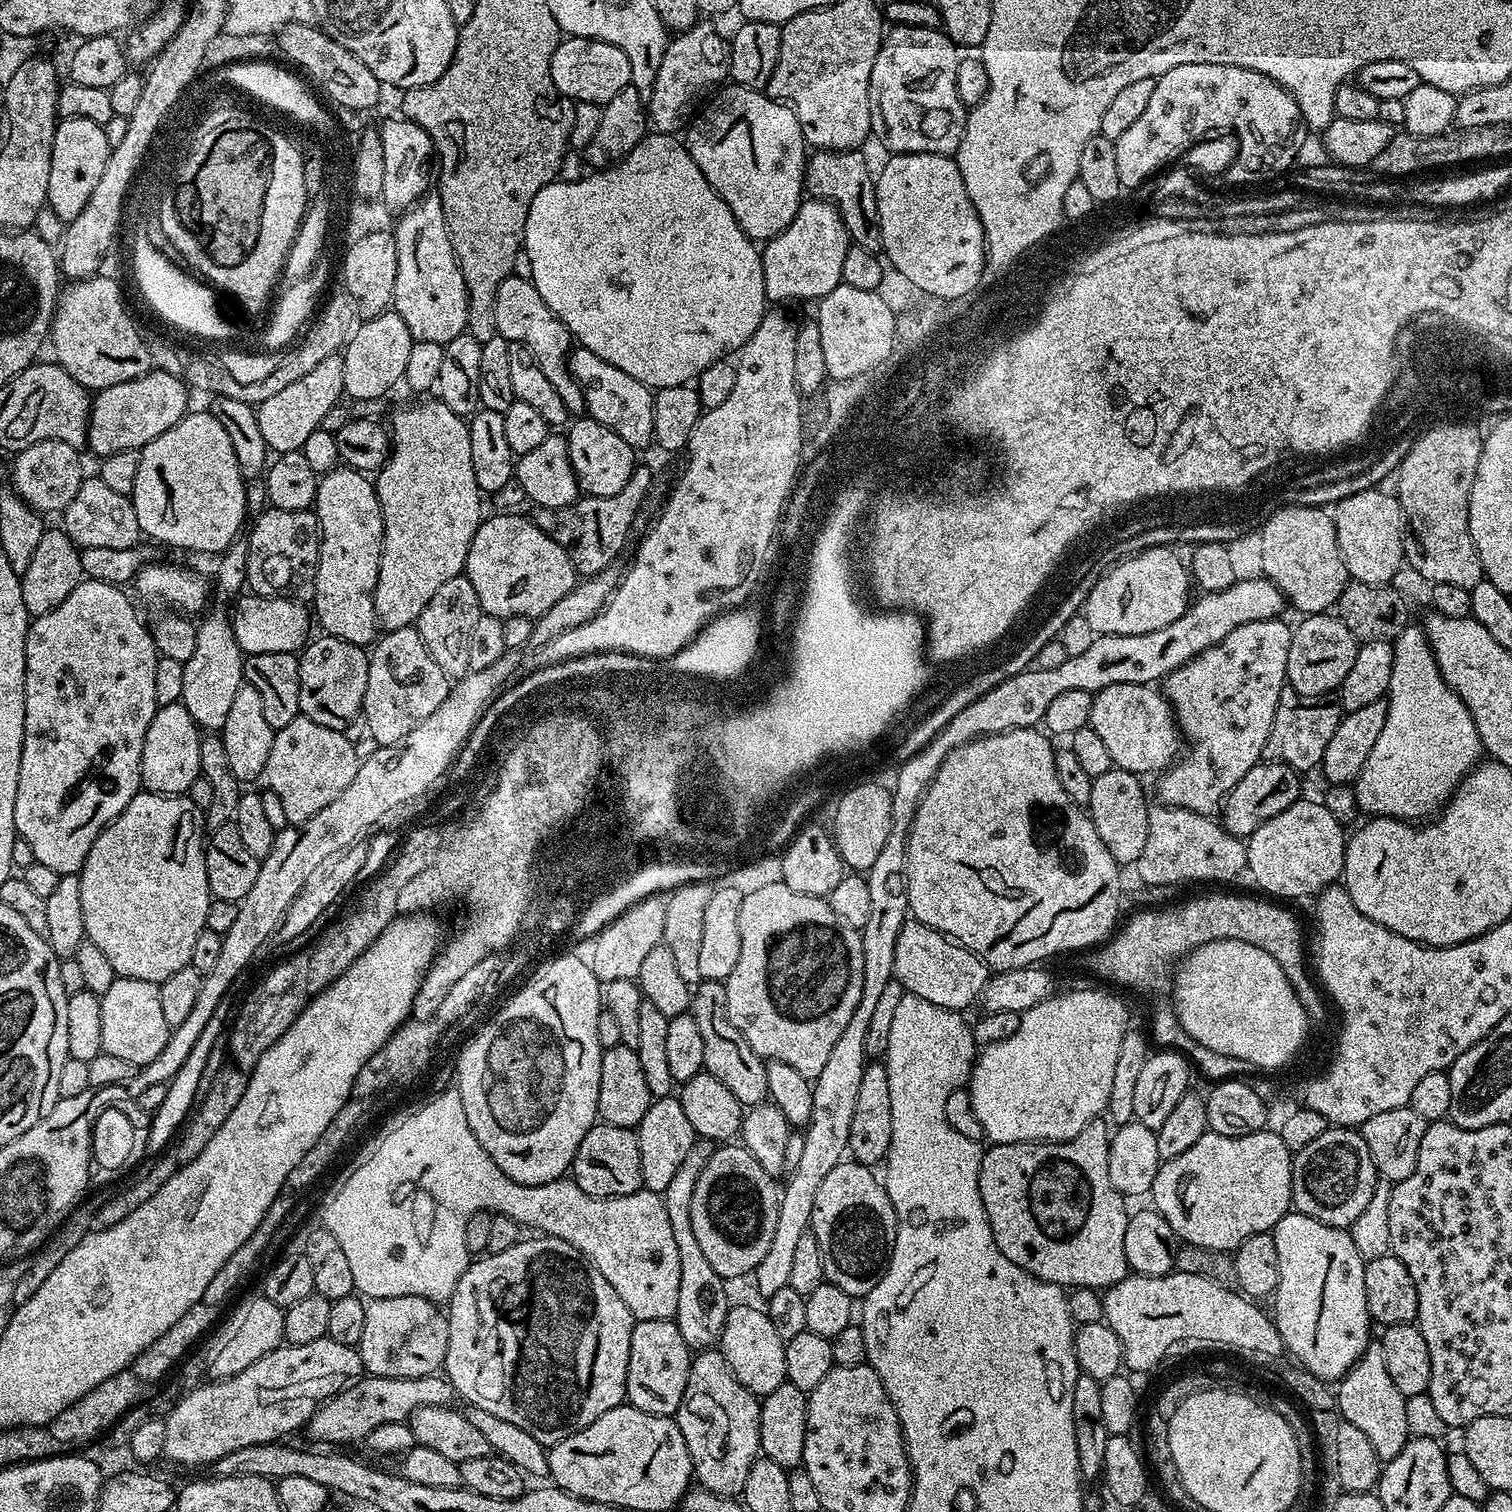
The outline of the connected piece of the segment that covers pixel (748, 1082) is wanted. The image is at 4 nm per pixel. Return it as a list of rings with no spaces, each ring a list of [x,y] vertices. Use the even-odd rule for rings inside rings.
[[[701,980],[695,985],[692,993],[690,1014],[694,1022],[698,1022],[698,1031],[702,1034],[702,1050],[704,1051],[703,1071],[709,1072],[738,1102],[745,1106],[755,1106],[765,1103],[768,1096],[765,1061],[757,1056],[755,1050],[742,1038],[742,1034],[730,1022],[726,1006],[726,990],[718,980]]]

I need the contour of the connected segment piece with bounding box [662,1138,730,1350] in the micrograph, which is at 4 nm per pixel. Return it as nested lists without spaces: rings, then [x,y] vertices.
[[[700,1138],[696,1145],[686,1154],[686,1162],[678,1166],[678,1174],[670,1186],[662,1194],[666,1214],[670,1218],[670,1226],[674,1230],[674,1242],[678,1242],[678,1266],[680,1267],[680,1281],[678,1282],[678,1306],[675,1321],[678,1330],[682,1330],[682,1338],[686,1338],[686,1346],[693,1350],[708,1350],[719,1341],[726,1314],[730,1307],[728,1292],[724,1277],[717,1274],[714,1266],[706,1259],[702,1246],[698,1246],[698,1238],[694,1238],[694,1226],[690,1218],[690,1206],[694,1202],[694,1186],[698,1186],[698,1178],[712,1157],[714,1148],[709,1141]]]

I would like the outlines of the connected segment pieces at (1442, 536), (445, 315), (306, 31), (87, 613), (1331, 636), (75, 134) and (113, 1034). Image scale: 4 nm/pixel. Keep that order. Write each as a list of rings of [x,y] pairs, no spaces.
[[[1441,422],[1434,425],[1429,432],[1422,433],[1420,437],[1417,435],[1413,439],[1412,449],[1395,473],[1394,495],[1400,502],[1400,509],[1404,512],[1404,523],[1410,533],[1410,539],[1406,544],[1407,563],[1412,563],[1413,570],[1432,584],[1451,582],[1453,586],[1462,586],[1470,590],[1479,580],[1484,579],[1480,556],[1476,553],[1474,542],[1468,533],[1468,503],[1478,470],[1481,447],[1481,429],[1463,422],[1459,422],[1455,427]]]
[[[425,194],[399,217],[394,227],[398,278],[394,278],[392,308],[406,322],[413,341],[449,344],[468,326],[468,291],[454,258],[439,195]]]
[[[293,23],[281,28],[275,36],[281,41],[283,59],[297,69],[304,68],[303,75],[317,89],[320,87],[334,103],[360,112],[363,108],[372,108],[379,102],[382,91],[380,79],[372,73],[370,66],[366,66],[366,62],[354,58],[354,54],[350,54],[346,46],[334,42],[334,38],[327,36],[323,28],[315,23]]]
[[[81,579],[70,594],[54,610],[35,617],[28,625],[26,638],[26,682],[24,683],[24,705],[26,722],[24,723],[24,741],[22,742],[22,762],[18,770],[18,794],[14,798],[14,826],[19,839],[25,840],[34,850],[37,864],[50,866],[50,870],[61,874],[76,874],[90,854],[90,846],[98,838],[100,831],[121,812],[137,792],[141,791],[140,763],[146,730],[157,710],[154,698],[154,666],[158,659],[156,644],[149,625],[140,621],[136,608],[132,605],[133,597],[124,593],[125,589],[118,584],[107,584],[105,580]]]
[[[1308,614],[1300,625],[1292,628],[1290,654],[1286,654],[1287,687],[1307,696],[1327,696],[1335,693],[1340,683],[1350,674],[1358,641],[1336,614]]]
[[[74,118],[73,120],[60,120],[54,134],[54,146],[50,158],[50,186],[48,187],[47,207],[63,222],[78,218],[90,202],[90,194],[94,194],[94,186],[98,186],[98,178],[102,178],[102,170],[106,170],[106,158],[109,154],[106,134],[103,124],[95,124],[86,118]]]
[[[122,976],[114,986],[100,997],[102,1006],[102,1046],[106,1054],[126,1058],[137,1066],[155,1065],[156,1059],[168,1045],[170,1029],[166,1017],[162,1015],[162,1002],[158,1002],[160,985],[138,978]]]

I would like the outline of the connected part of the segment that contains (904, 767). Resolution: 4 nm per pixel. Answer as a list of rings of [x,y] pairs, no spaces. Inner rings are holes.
[[[1255,574],[1249,580],[1237,579],[1226,590],[1217,592],[1206,592],[1197,595],[1197,600],[1187,605],[1182,618],[1169,620],[1166,626],[1152,628],[1150,634],[1110,634],[1109,636],[1097,635],[1094,642],[1090,642],[1088,649],[1082,654],[1068,656],[1062,666],[1054,666],[1054,670],[1042,670],[1032,666],[1027,670],[1020,671],[1007,680],[1001,681],[999,685],[990,689],[980,699],[973,701],[965,709],[950,719],[946,725],[920,752],[913,754],[908,760],[899,765],[900,773],[896,776],[896,785],[891,785],[892,805],[890,806],[890,838],[882,845],[882,851],[870,866],[866,873],[866,879],[870,886],[870,919],[862,930],[862,946],[864,947],[864,977],[862,978],[862,998],[850,1014],[850,1022],[846,1022],[846,1030],[842,1030],[842,1038],[834,1042],[834,1050],[830,1050],[830,1058],[826,1058],[826,1066],[822,1066],[822,1074],[818,1074],[812,1084],[812,1097],[814,1106],[810,1110],[810,1122],[803,1129],[802,1135],[805,1138],[803,1153],[799,1158],[798,1166],[794,1166],[787,1173],[788,1182],[782,1186],[780,1205],[778,1206],[778,1230],[774,1230],[774,1242],[770,1242],[770,1251],[766,1258],[754,1273],[756,1288],[764,1298],[774,1295],[778,1290],[788,1287],[790,1269],[794,1259],[794,1249],[798,1246],[799,1239],[804,1232],[809,1231],[812,1223],[812,1211],[814,1210],[814,1198],[818,1195],[826,1174],[838,1166],[848,1152],[848,1139],[850,1138],[850,1121],[854,1118],[854,1101],[858,1098],[858,1085],[862,1083],[862,1074],[866,1057],[864,1054],[864,1043],[866,1042],[866,1030],[870,1028],[870,1017],[874,1014],[878,997],[882,990],[894,979],[894,946],[898,942],[898,934],[902,930],[904,921],[909,919],[908,911],[908,885],[903,877],[904,863],[906,862],[906,840],[908,831],[912,825],[912,819],[920,800],[924,797],[924,791],[940,768],[940,764],[948,757],[953,748],[962,746],[968,740],[977,740],[980,736],[993,736],[995,732],[1009,732],[1015,728],[1036,728],[1043,721],[1046,710],[1058,694],[1066,694],[1066,690],[1082,690],[1083,692],[1098,693],[1106,686],[1115,684],[1146,684],[1155,685],[1163,681],[1174,670],[1186,666],[1188,660],[1193,660],[1200,652],[1207,648],[1214,647],[1230,630],[1238,630],[1238,626],[1246,626],[1246,622],[1258,622],[1259,620],[1274,620],[1281,615],[1280,611],[1286,608],[1284,595],[1278,590],[1278,586],[1263,575]]]

